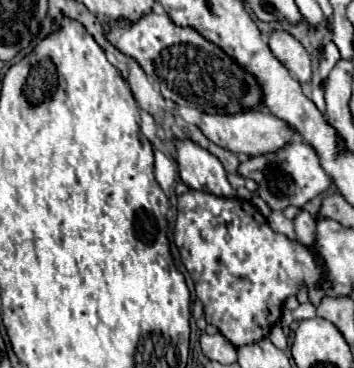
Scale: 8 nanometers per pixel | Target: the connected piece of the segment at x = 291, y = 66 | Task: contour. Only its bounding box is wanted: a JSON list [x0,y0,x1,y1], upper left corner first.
[270,32,312,84]

